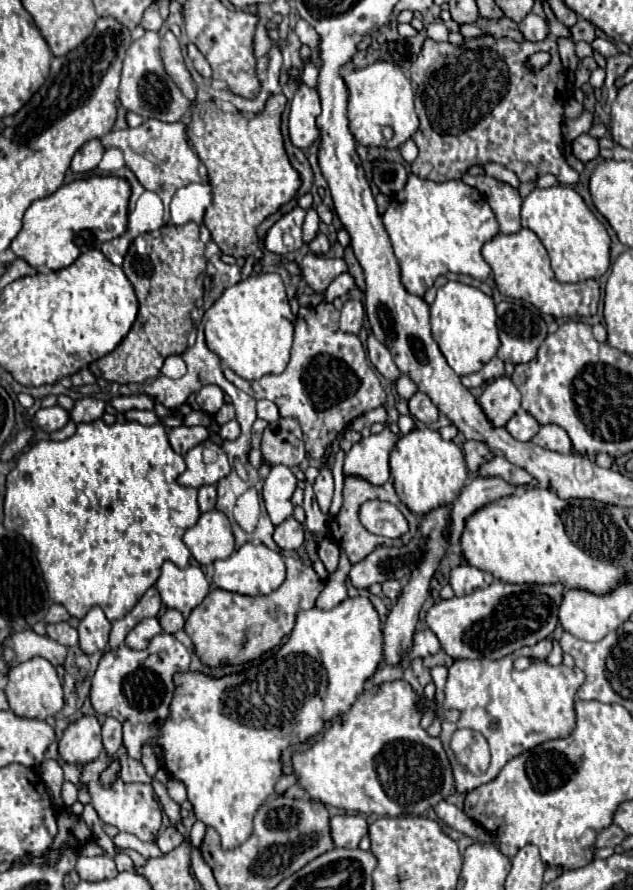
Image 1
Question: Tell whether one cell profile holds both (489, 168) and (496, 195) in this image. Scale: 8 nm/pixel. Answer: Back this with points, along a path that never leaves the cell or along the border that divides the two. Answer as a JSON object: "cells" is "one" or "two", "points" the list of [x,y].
{"cells":"two","points":[[486,175],[491,176],[496,180],[501,180],[501,182],[507,182],[507,184],[509,184],[510,186],[513,186],[514,188],[518,189]]}

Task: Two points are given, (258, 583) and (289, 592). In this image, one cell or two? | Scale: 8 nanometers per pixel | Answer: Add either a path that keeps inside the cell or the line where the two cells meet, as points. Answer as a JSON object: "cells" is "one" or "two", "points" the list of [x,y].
{"cells":"two","points":[[213,587],[247,596],[271,594],[271,592],[280,588],[281,584],[285,581],[285,554]]}

